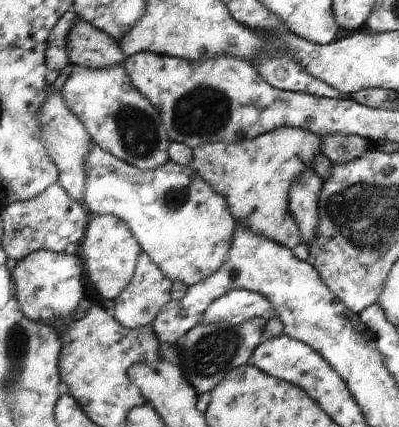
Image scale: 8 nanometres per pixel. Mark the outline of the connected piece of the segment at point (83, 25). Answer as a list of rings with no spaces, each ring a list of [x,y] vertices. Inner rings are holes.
[[[78,18],[65,37],[65,54],[71,65],[98,69],[122,65],[125,58],[115,39]]]

